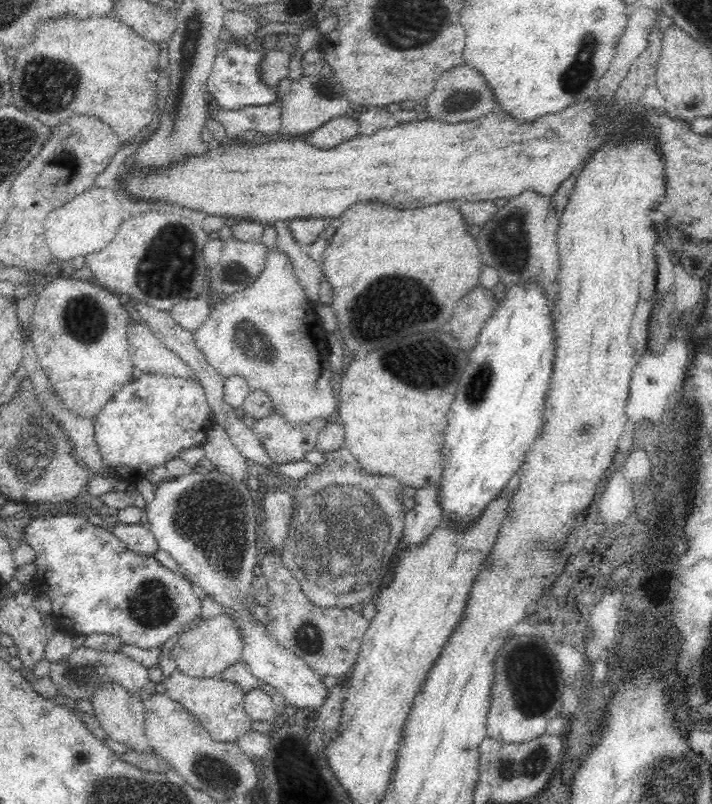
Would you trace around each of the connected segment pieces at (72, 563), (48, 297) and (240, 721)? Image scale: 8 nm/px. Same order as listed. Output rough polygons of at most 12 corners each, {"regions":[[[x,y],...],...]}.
{"regions":[[[24,526],[66,634],[161,648],[200,614],[190,581],[110,527]],[[45,282],[30,323],[49,387],[94,419],[134,380],[124,298]],[[176,670],[165,695],[215,741],[252,730],[245,692],[224,677]]]}

